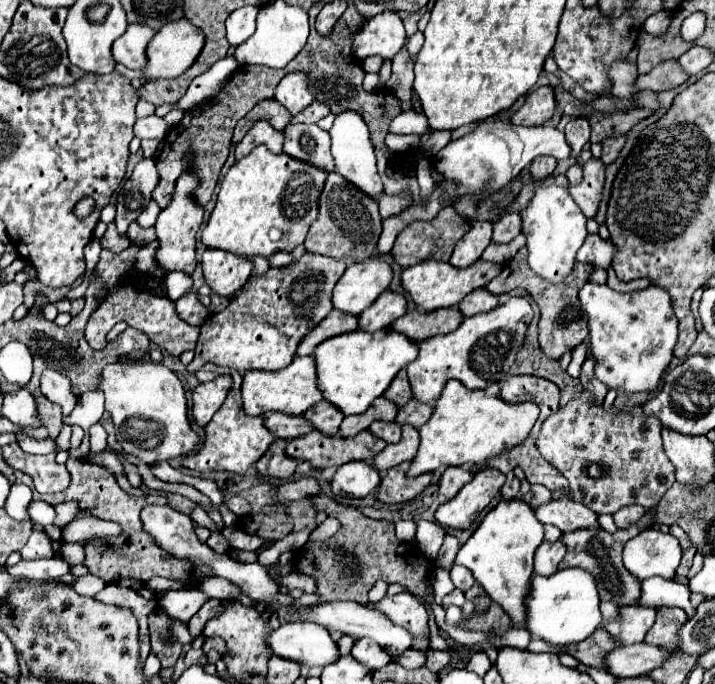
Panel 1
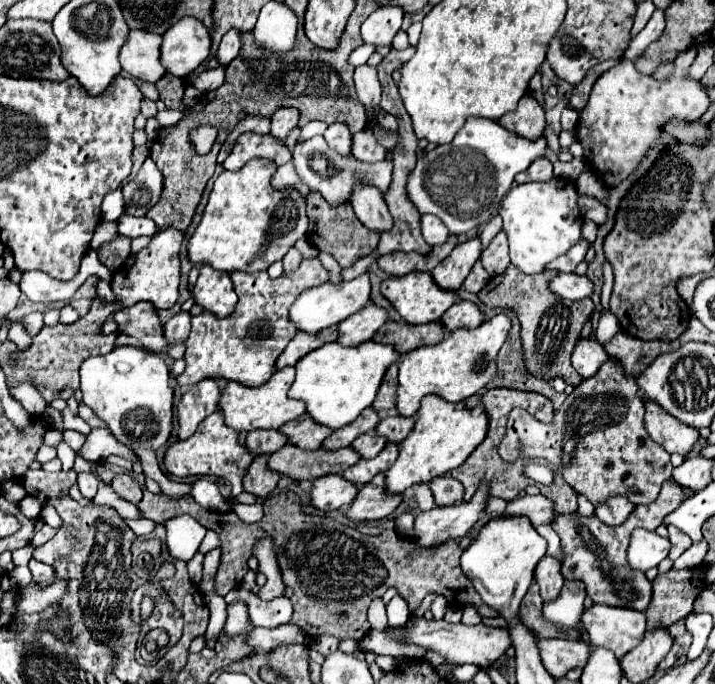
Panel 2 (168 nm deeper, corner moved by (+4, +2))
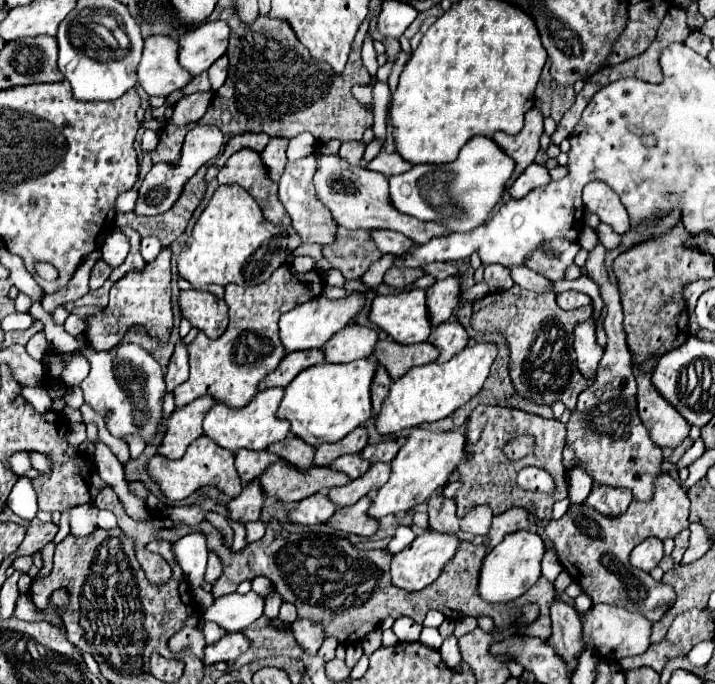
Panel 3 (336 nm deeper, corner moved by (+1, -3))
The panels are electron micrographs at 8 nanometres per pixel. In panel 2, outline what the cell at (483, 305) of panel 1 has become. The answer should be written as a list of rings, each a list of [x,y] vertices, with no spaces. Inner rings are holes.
[[[457,301],[453,307],[447,309],[441,323],[445,325],[445,333],[459,329],[459,327],[479,327],[485,321],[483,311],[473,301]]]

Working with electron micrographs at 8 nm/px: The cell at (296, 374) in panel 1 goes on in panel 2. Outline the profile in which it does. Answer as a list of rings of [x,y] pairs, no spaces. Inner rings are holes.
[[[285,367],[273,373],[273,377],[259,387],[247,387],[237,381],[229,381],[219,399],[219,409],[225,415],[225,423],[235,431],[251,431],[251,429],[279,429],[287,421],[305,413],[305,401],[289,399],[289,385],[293,385],[295,367]]]

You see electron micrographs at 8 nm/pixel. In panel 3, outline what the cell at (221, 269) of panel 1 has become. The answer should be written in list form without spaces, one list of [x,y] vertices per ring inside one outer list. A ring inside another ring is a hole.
[[[186,290],[178,296],[182,318],[208,338],[220,338],[228,326],[228,306],[204,290]]]

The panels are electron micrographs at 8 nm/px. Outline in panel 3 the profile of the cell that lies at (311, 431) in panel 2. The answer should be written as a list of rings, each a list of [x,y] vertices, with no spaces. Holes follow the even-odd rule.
[[[288,434],[282,442],[276,442],[272,446],[266,448],[268,452],[280,456],[282,460],[286,460],[290,466],[298,468],[298,470],[308,470],[312,466],[312,458],[314,458],[314,448],[304,444],[300,438],[296,438],[294,434]]]

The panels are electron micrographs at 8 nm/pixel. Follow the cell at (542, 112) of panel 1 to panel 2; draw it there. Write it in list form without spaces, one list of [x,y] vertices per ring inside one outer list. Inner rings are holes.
[[[523,95],[517,109],[513,113],[503,115],[499,123],[513,133],[537,139],[543,135],[545,129],[545,109],[533,95]]]

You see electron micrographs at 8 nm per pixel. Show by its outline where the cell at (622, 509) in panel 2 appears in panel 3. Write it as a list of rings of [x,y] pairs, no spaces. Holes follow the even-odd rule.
[[[594,482],[592,492],[584,502],[606,516],[618,516],[618,514],[624,514],[628,508],[628,502],[632,502],[632,492],[624,488],[596,486]]]

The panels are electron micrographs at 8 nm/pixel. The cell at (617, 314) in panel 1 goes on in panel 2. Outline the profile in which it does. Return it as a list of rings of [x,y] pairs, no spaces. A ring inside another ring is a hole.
[[[559,273],[551,281],[549,287],[555,295],[569,299],[569,301],[581,301],[581,299],[593,295],[593,281],[589,277],[577,275],[577,273]]]

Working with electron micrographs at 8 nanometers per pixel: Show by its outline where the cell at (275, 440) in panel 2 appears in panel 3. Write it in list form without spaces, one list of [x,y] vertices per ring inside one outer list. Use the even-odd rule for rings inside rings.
[[[238,450],[236,452],[236,472],[240,474],[242,484],[248,484],[252,480],[256,480],[270,464],[274,464],[278,458],[276,454],[270,454],[266,450]]]

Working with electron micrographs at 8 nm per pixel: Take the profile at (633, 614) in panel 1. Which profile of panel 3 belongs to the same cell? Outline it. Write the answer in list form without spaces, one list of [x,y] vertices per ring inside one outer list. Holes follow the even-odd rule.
[[[596,604],[586,612],[586,616],[582,618],[582,624],[584,624],[584,640],[592,638],[594,650],[606,660],[636,656],[636,654],[646,652],[646,648],[650,646],[652,622],[648,622],[648,618],[644,618],[644,614],[636,614],[636,612],[618,608],[618,606]]]

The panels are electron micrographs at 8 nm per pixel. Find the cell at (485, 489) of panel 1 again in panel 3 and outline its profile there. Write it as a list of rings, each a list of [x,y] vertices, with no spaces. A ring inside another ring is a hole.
[[[428,530],[426,534],[418,536],[408,548],[392,556],[390,562],[390,578],[396,588],[402,588],[406,592],[416,592],[434,582],[442,570],[442,566],[456,554],[456,548],[460,544],[460,538],[456,534],[440,534],[434,530]]]

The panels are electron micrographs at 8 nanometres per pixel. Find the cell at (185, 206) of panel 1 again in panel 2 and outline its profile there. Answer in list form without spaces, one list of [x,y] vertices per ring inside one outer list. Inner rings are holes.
[[[157,229],[151,243],[131,259],[125,279],[119,283],[115,283],[113,279],[111,289],[117,295],[117,299],[123,303],[123,307],[135,305],[139,301],[151,301],[157,309],[169,309],[177,301],[177,287],[181,279],[179,251],[181,251],[183,237],[185,233],[179,229]]]

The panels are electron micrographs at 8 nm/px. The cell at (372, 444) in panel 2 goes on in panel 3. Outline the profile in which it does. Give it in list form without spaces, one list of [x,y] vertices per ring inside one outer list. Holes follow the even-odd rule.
[[[348,454],[348,456],[336,458],[330,464],[330,468],[336,470],[336,472],[344,472],[350,480],[356,480],[356,478],[360,478],[370,468],[370,464],[366,460],[362,460],[360,454]]]

